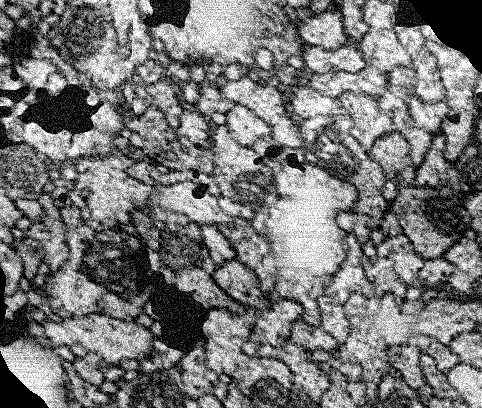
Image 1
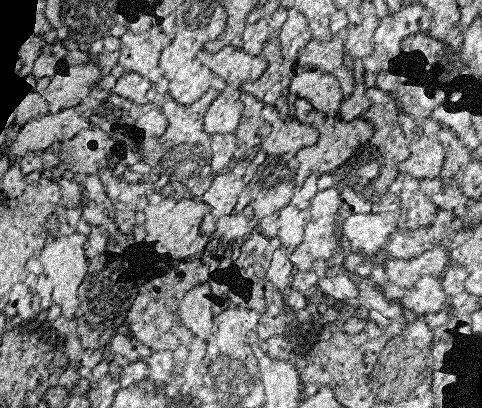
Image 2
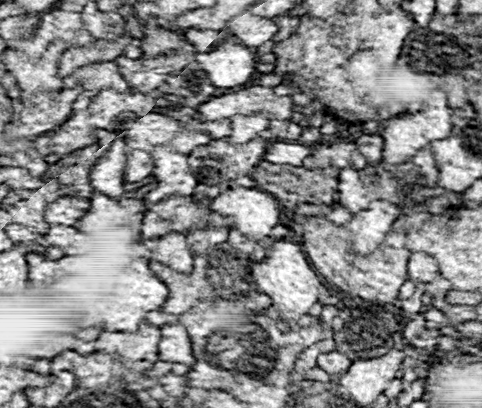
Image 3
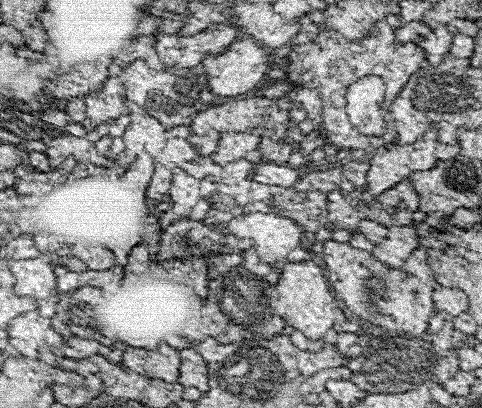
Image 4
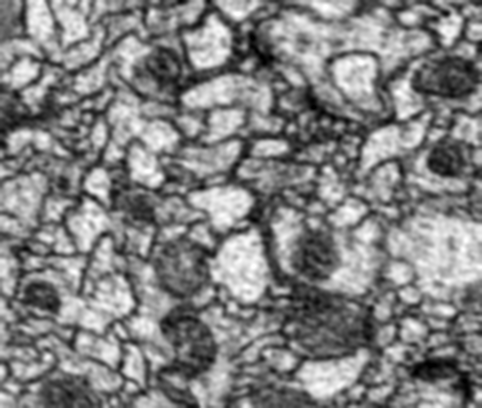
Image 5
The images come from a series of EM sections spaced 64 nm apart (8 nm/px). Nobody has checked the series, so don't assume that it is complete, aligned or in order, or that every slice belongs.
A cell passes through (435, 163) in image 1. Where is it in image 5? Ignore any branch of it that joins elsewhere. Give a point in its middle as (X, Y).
(72, 25)

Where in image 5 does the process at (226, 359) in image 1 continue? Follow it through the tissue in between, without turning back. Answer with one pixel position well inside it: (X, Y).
(43, 293)

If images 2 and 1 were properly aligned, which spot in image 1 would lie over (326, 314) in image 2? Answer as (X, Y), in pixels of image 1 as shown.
(210, 74)

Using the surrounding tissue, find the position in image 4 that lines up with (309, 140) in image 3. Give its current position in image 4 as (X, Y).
(299, 163)

